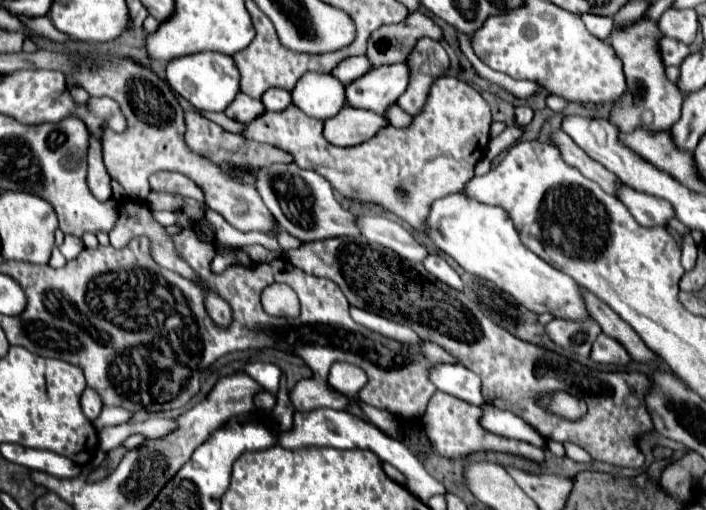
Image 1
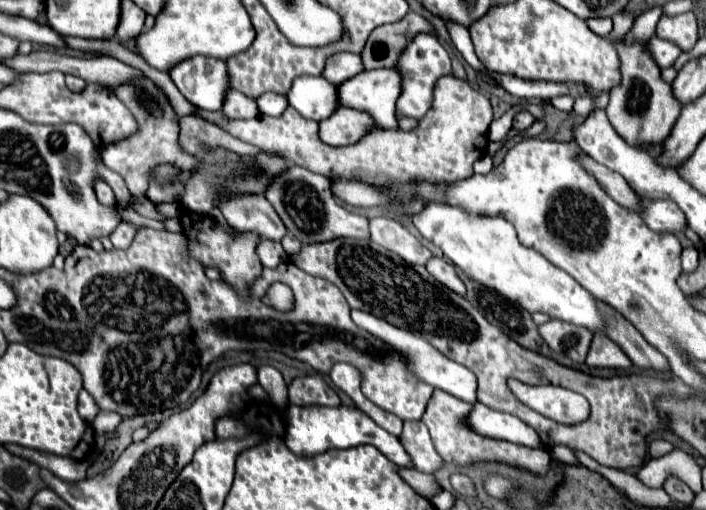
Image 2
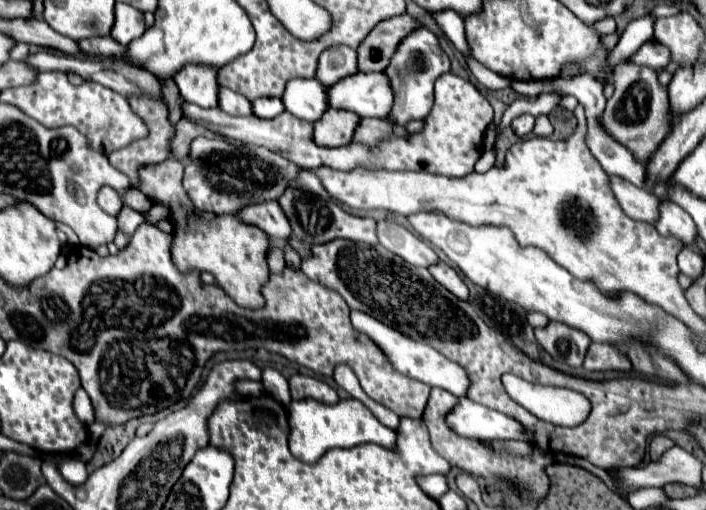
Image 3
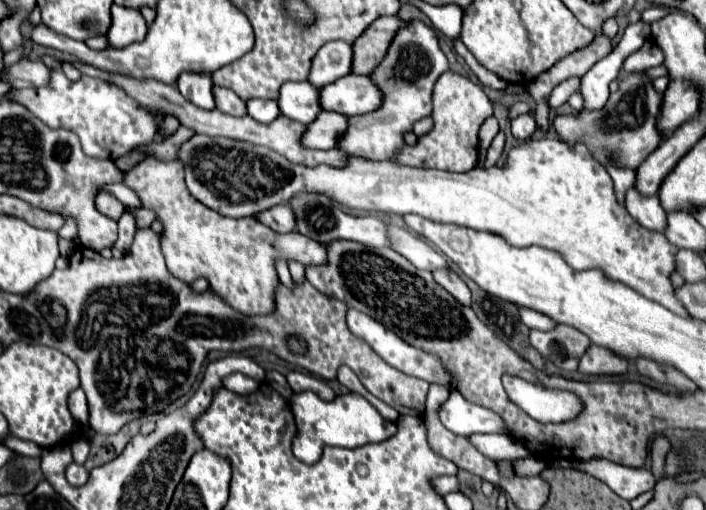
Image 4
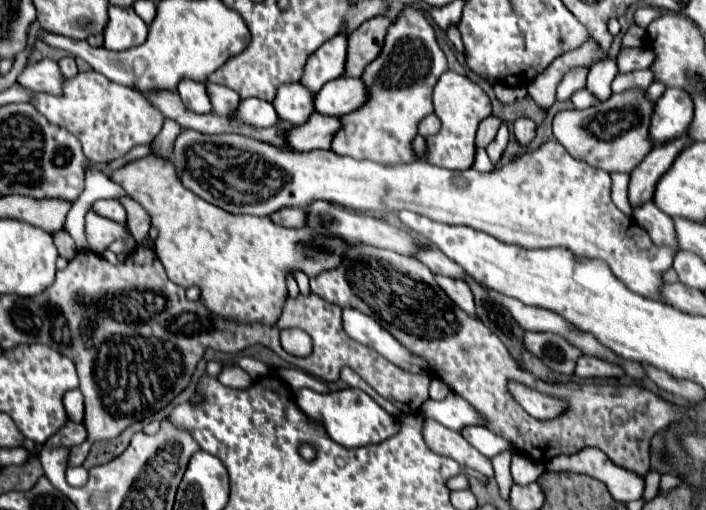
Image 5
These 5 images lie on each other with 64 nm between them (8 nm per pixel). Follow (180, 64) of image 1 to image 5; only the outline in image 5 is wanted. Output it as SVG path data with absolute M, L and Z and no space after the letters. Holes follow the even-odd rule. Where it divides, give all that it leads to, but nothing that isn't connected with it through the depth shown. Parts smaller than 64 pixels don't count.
M182 78L178 84L178 92L184 104L188 104L188 108L192 108L194 112L212 112L212 104L206 92L206 82Z

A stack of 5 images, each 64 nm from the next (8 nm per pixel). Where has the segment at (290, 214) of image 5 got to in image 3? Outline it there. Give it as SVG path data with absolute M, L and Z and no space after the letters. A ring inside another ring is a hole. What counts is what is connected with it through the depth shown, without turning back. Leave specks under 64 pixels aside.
M274 200L260 202L260 204L248 204L248 206L240 208L240 212L236 212L234 216L244 224L258 226L272 240L286 242L290 236L290 224Z

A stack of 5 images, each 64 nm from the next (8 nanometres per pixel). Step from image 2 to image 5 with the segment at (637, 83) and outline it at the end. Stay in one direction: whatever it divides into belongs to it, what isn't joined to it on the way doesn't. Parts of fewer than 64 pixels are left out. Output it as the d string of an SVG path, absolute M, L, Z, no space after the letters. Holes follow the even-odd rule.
M630 88L622 94L612 94L606 102L586 110L566 110L554 116L552 128L556 140L576 158L586 160L606 172L632 172L652 150L648 134L654 104L646 98L646 90Z

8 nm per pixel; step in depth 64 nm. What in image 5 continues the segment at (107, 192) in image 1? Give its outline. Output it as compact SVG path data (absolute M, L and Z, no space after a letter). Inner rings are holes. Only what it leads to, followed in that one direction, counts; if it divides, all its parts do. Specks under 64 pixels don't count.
M96 200L92 204L92 208L96 214L100 214L104 218L110 218L110 220L120 222L120 224L126 222L126 210L120 204L120 200Z

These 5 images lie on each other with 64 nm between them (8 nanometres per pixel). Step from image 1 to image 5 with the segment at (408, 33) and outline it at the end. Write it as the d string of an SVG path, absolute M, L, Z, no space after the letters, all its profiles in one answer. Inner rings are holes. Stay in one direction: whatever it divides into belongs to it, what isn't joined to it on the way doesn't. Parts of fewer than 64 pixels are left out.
M376 16L366 20L354 34L348 38L348 64L346 76L362 76L364 68L376 60L384 46L384 38L392 20L386 16Z

